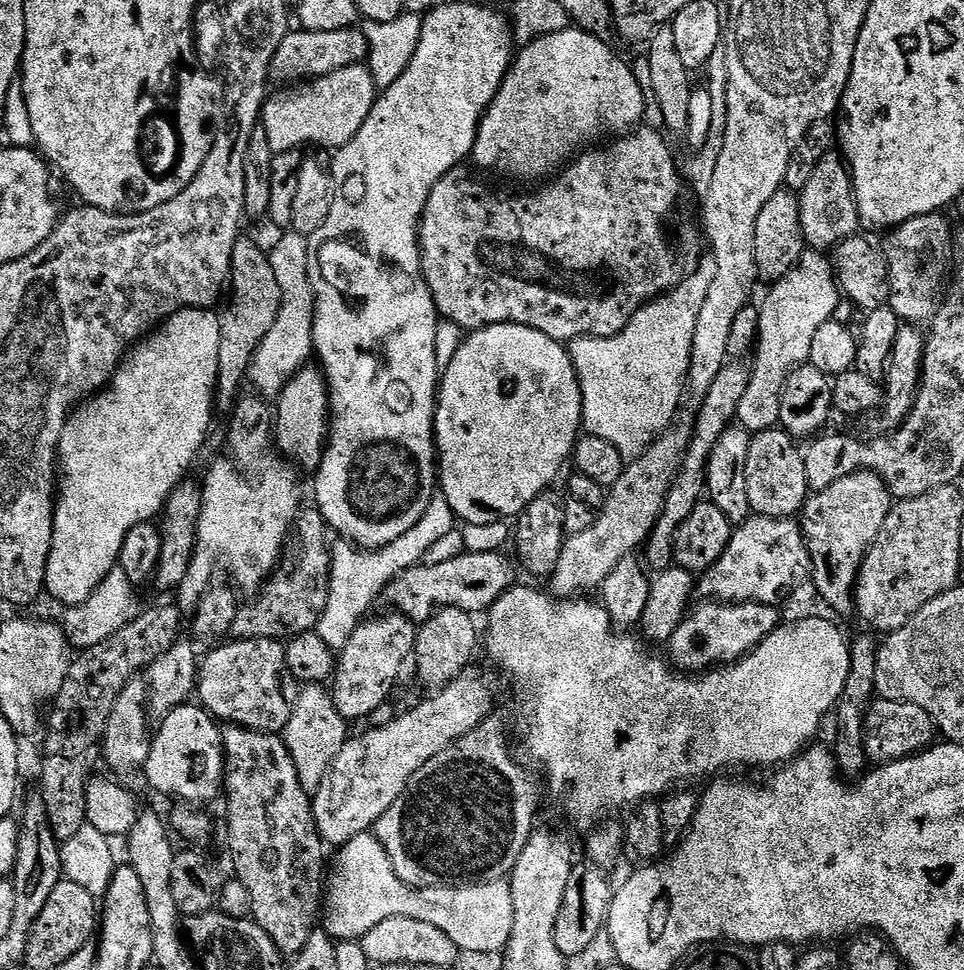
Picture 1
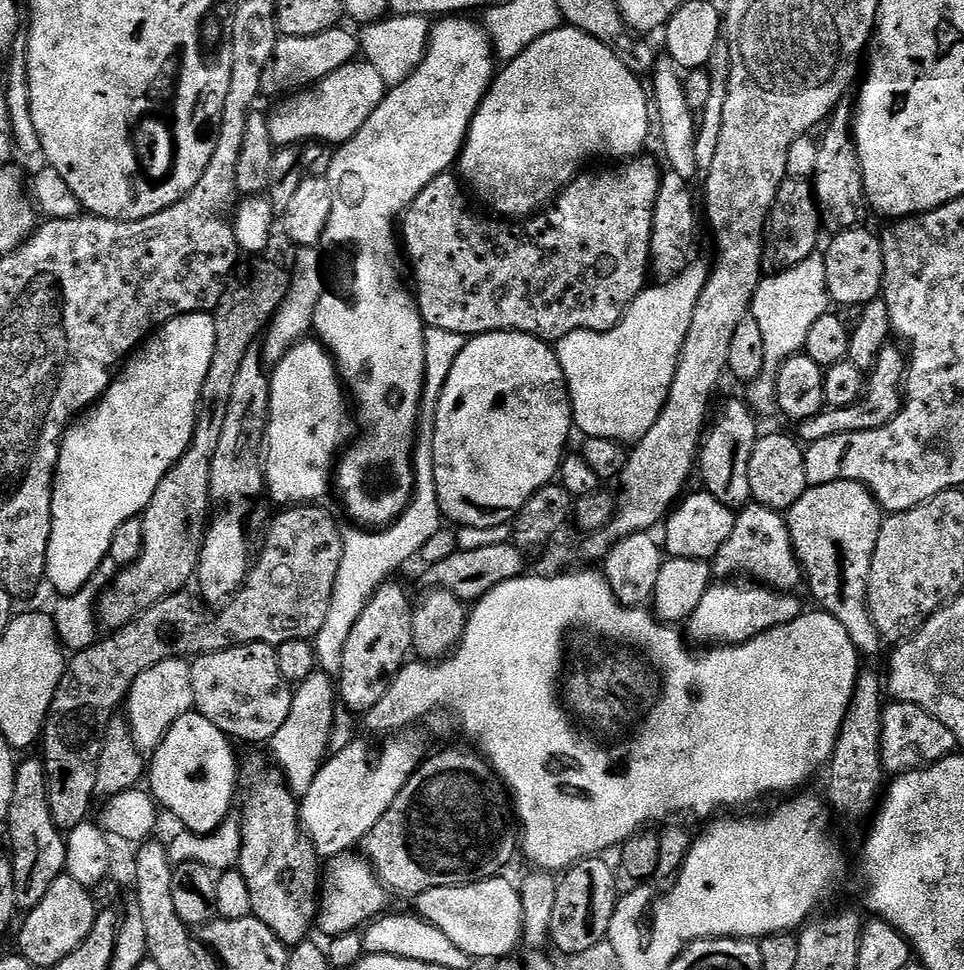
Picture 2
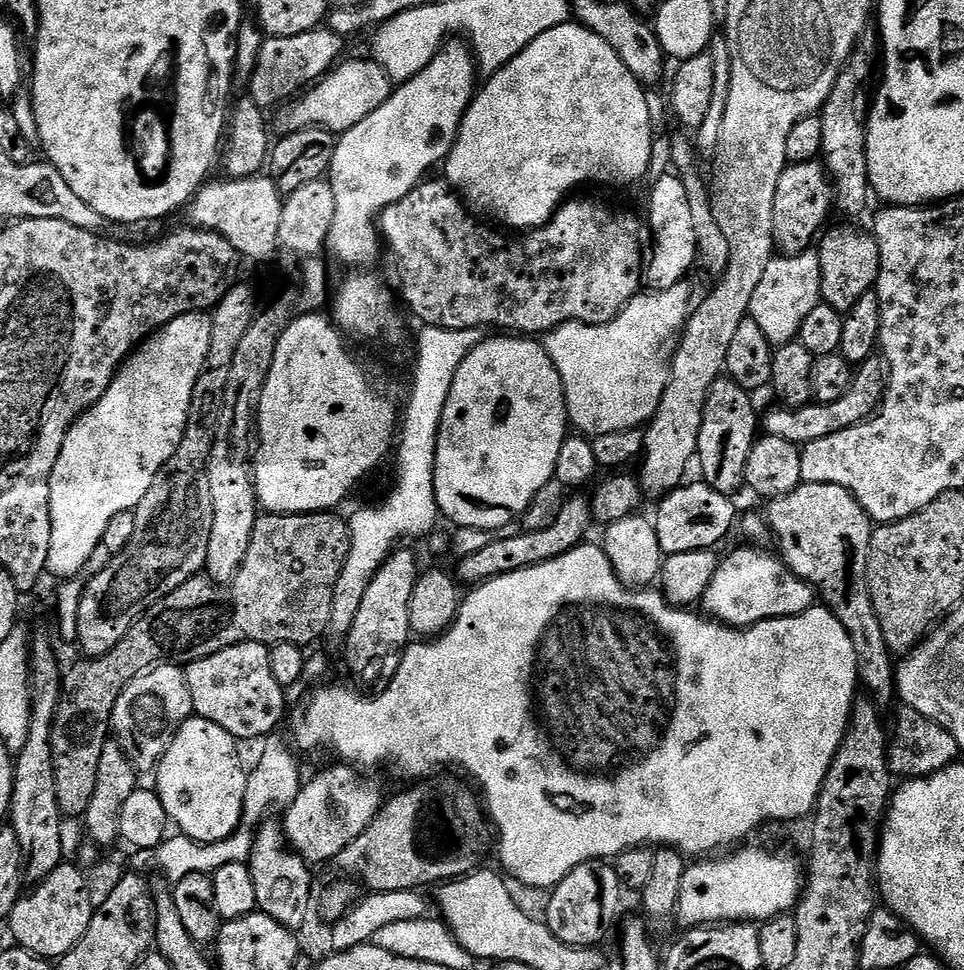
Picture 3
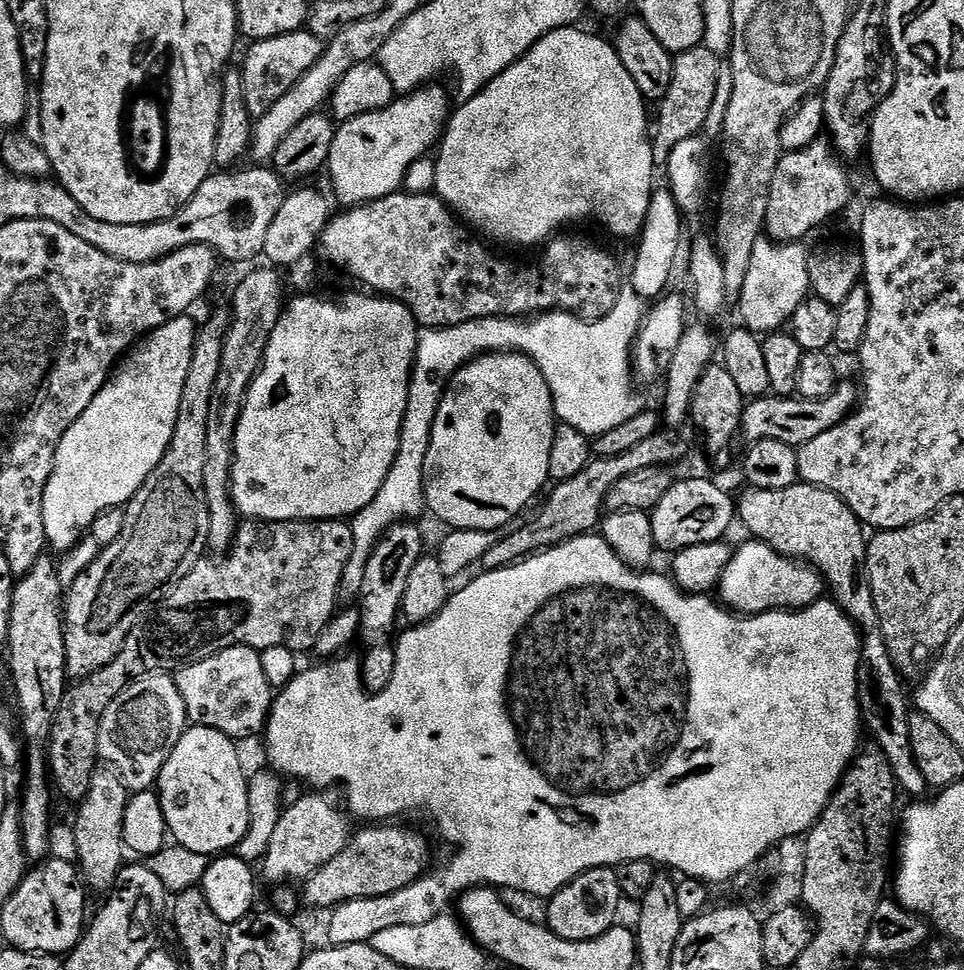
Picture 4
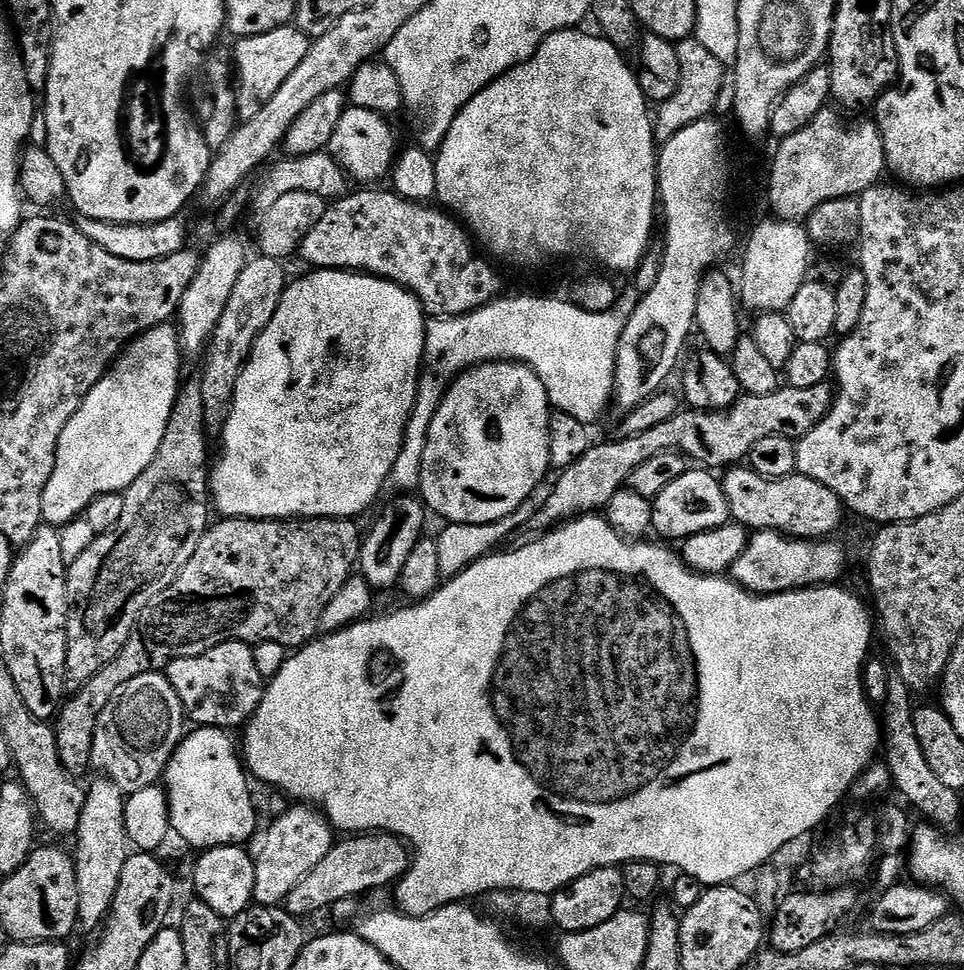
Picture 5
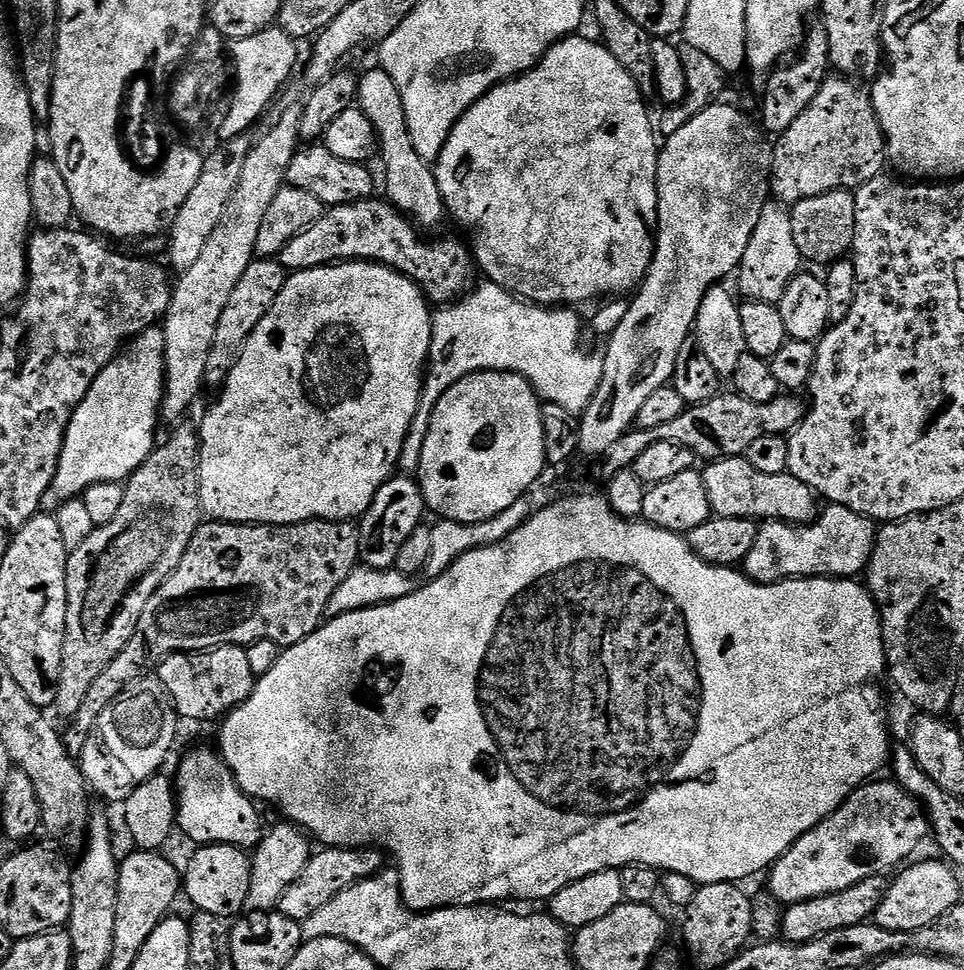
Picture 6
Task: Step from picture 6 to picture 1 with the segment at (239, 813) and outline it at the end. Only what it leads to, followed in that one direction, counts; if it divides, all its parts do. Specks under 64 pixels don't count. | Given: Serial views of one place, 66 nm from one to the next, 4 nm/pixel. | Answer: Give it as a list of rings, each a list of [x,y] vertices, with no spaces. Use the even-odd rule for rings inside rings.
[[[181,703],[159,721],[142,776],[164,796],[177,796],[177,801],[192,806],[208,806],[204,804],[219,797],[224,786],[224,737],[221,725],[203,707],[193,704]]]

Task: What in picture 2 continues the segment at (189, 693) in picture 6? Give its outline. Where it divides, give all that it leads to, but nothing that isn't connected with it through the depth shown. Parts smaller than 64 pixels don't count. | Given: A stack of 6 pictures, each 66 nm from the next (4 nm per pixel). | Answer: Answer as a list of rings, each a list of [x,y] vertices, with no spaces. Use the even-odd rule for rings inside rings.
[[[239,644],[237,648],[224,648],[220,652],[205,652],[191,661],[192,687],[190,699],[195,711],[201,712],[218,730],[222,730],[233,741],[245,740],[248,744],[270,742],[286,718],[290,715],[293,685],[282,678],[282,670],[278,670],[276,648],[270,644]]]

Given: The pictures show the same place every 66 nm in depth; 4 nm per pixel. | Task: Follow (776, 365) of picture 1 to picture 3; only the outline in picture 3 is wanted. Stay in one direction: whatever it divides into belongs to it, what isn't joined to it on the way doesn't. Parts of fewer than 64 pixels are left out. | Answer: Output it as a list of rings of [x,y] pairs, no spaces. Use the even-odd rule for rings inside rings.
[[[818,251],[799,252],[796,256],[773,255],[754,290],[754,298],[750,298],[749,317],[762,326],[762,334],[774,346],[793,343],[799,337],[802,322],[806,322],[806,314],[822,302],[821,286]]]

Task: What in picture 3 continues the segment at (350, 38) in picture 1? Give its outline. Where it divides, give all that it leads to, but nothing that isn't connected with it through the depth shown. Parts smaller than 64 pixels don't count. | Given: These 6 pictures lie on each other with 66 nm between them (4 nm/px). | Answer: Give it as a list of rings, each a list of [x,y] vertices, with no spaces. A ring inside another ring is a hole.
[[[324,26],[306,34],[273,36],[265,39],[254,70],[247,81],[247,84],[249,83],[247,95],[263,110],[269,110],[275,104],[283,105],[291,101],[301,90],[307,89],[328,75],[337,65],[336,58],[343,50],[344,44],[342,37],[329,32]]]

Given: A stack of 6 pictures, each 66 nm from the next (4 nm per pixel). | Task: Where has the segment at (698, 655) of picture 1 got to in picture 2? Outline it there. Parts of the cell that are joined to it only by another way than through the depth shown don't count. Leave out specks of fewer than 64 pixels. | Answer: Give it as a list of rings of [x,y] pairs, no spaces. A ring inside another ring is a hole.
[[[716,582],[706,590],[698,610],[686,622],[687,635],[697,640],[700,646],[727,646],[745,644],[758,634],[788,624],[802,615],[798,595],[787,591],[775,591],[767,586],[756,588],[735,588],[732,582]]]

